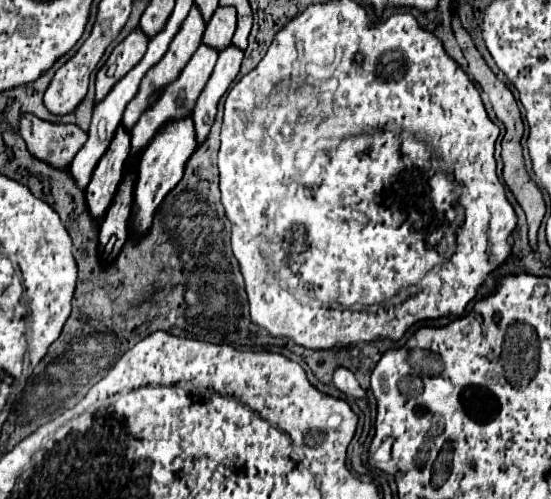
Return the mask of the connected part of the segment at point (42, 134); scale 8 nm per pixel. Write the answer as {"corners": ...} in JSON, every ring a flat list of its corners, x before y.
{"corners":[[24,115,24,119,20,119,20,135,32,155,58,169,66,169,88,139,76,125,48,123,36,119,36,115]]}

